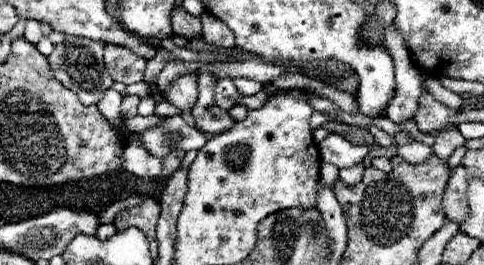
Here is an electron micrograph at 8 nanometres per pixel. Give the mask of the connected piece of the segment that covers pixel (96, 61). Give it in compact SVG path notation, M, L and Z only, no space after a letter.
M90 40L90 44L56 44L52 54L48 56L48 66L54 74L54 78L58 78L58 82L62 82L66 88L74 90L80 98L82 104L96 104L104 90L108 90L114 82L110 78L110 74L104 68L104 60L102 60L102 52L104 52L104 42L98 40Z

